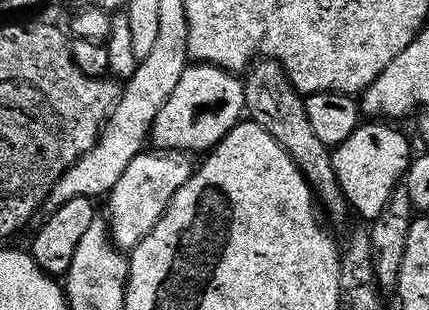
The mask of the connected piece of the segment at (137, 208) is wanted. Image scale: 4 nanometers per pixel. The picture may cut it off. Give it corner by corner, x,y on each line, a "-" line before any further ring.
141,153
130,161
126,173
122,173
122,181
114,185
107,196
108,212
112,228
112,242
125,253
131,253
158,225
158,221
166,213
170,201
192,179
194,163
184,153

